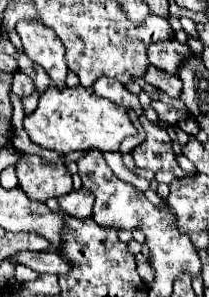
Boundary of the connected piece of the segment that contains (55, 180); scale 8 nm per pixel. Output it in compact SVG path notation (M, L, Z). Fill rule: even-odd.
M23 155L19 159L17 179L25 195L41 203L73 191L71 175L65 163L47 163L37 155Z

